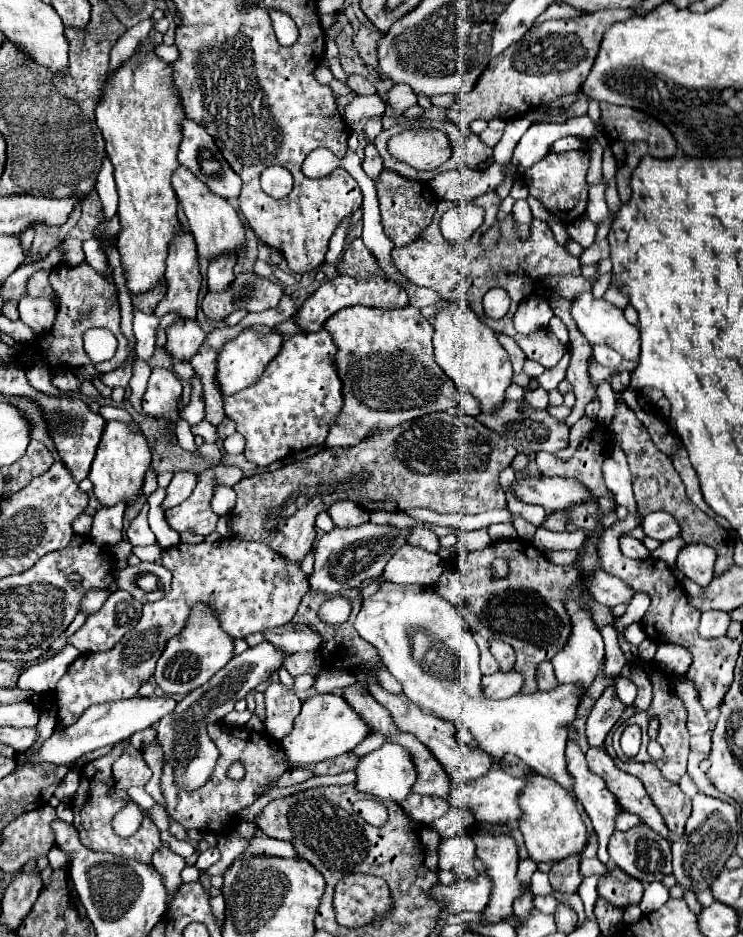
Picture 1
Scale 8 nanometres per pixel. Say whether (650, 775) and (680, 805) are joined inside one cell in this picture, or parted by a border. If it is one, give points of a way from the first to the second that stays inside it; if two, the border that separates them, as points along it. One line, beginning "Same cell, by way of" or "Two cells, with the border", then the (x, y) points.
Same cell, by way of (659, 797)

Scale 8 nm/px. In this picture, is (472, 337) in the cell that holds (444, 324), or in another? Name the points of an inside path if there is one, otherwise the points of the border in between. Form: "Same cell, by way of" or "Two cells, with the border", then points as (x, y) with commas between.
Same cell, by way of (458, 331)

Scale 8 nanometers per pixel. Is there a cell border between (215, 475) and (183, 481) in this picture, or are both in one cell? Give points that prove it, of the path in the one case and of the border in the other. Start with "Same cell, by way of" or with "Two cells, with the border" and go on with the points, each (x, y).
Two cells, with the border (166, 509), (177, 506), (177, 504), (180, 504), (183, 500), (186, 500), (193, 493), (193, 490), (195, 489), (195, 486), (198, 482), (198, 473)

